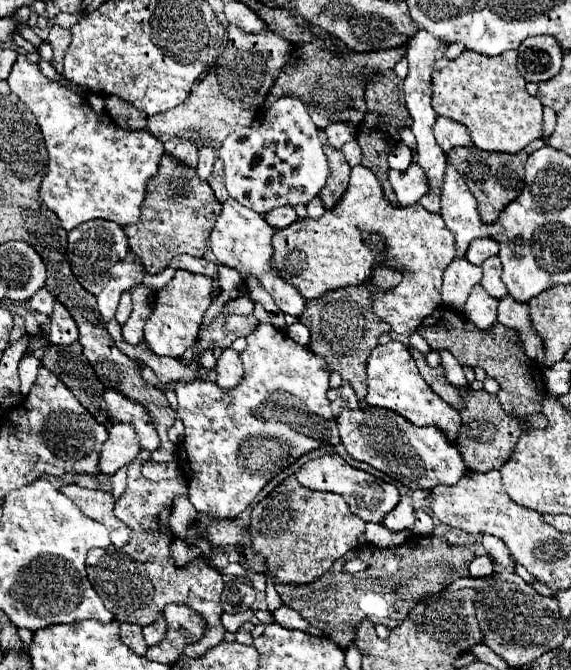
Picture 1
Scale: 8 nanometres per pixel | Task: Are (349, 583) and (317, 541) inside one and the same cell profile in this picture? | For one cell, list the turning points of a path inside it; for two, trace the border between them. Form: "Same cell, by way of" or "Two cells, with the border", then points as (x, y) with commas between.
Two cells, with the border (275, 584), (309, 584), (320, 578), (322, 574), (328, 572), (336, 560), (342, 560), (359, 543)

